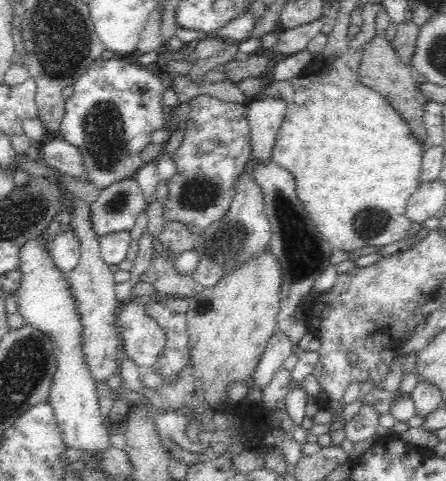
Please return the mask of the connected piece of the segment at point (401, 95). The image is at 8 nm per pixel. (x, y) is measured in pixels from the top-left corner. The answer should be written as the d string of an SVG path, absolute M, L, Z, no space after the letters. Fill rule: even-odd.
M375 34L364 46L363 56L357 66L359 80L375 92L381 93L393 108L405 119L411 133L419 138L419 141L426 144L426 128L423 122L424 97L414 81L414 73L410 65L405 65L397 54L391 40L384 34Z

